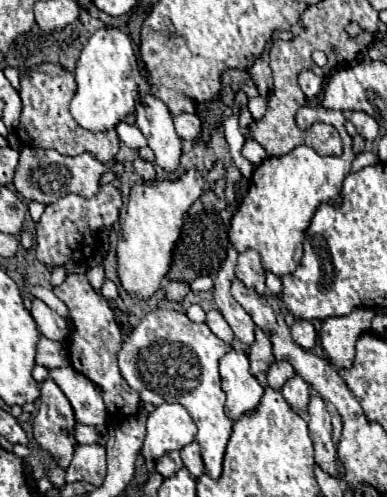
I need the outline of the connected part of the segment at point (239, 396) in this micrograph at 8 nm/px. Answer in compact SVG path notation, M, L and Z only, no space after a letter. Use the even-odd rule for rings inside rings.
M230 348L220 360L220 376L222 388L226 392L226 416L232 422L258 408L264 388L250 374L250 364L244 352Z

